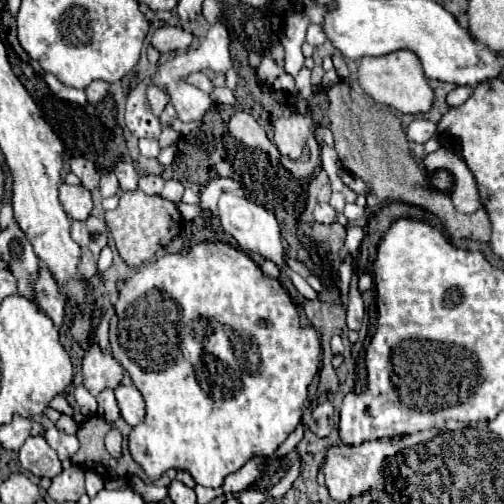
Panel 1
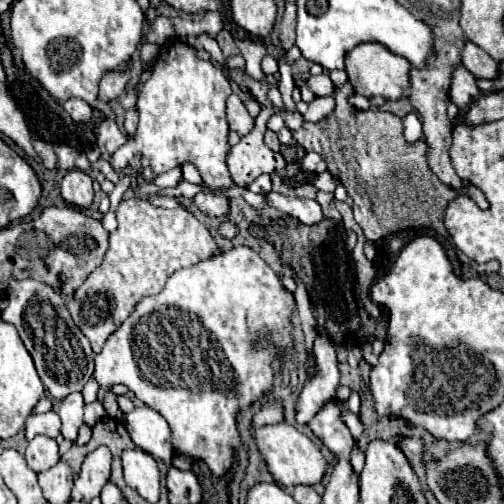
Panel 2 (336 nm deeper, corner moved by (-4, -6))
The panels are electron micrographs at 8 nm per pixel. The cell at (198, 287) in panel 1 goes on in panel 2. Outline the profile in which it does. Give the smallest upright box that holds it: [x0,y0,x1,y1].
[94,247,294,477]

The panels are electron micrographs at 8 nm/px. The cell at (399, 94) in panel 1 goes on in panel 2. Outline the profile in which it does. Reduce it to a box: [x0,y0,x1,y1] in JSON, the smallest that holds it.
[344,43,412,101]

